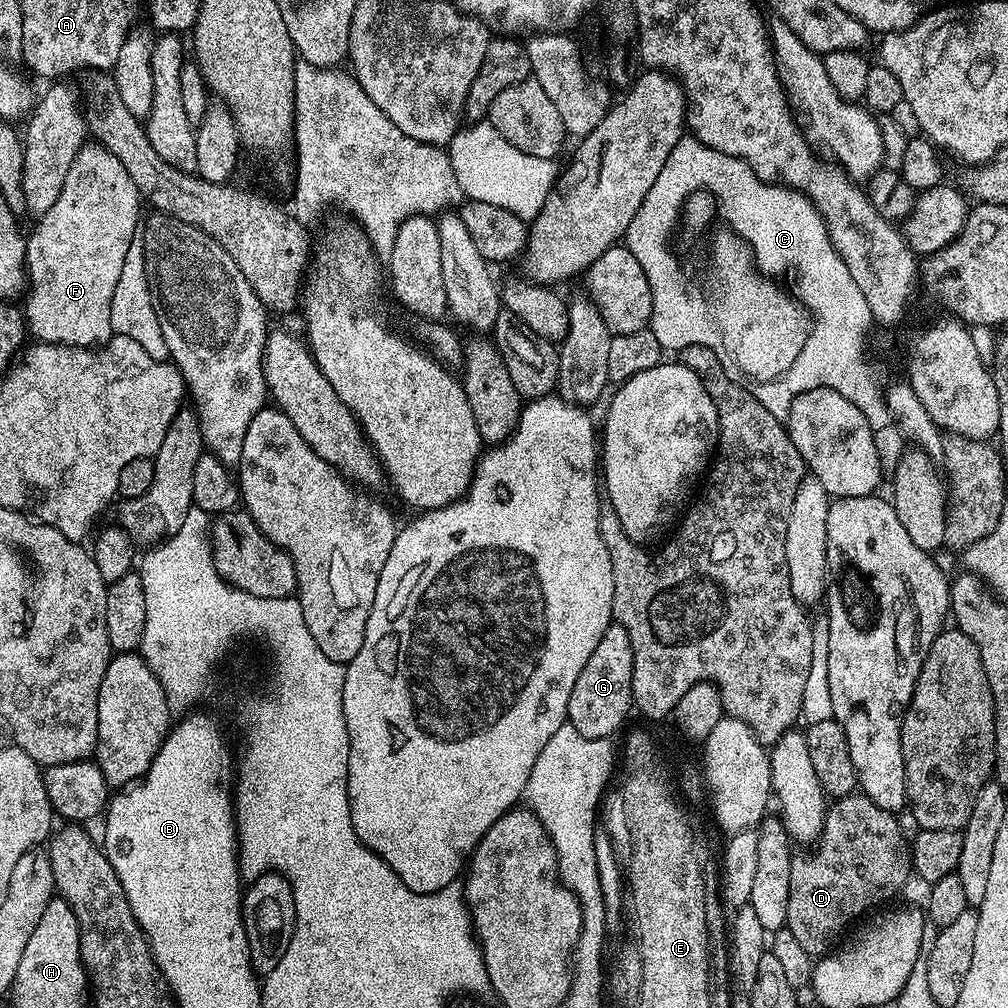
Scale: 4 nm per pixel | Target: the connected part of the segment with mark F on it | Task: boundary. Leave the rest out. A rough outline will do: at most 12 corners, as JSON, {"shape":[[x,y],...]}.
{"shape":[[85,143],[26,236],[37,341],[92,350],[140,191]]}

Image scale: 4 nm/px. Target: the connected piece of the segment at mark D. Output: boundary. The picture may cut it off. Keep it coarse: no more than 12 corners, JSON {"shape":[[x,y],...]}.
{"shape":[[833,799],[790,862],[786,929],[812,958],[908,884],[897,817]]}

